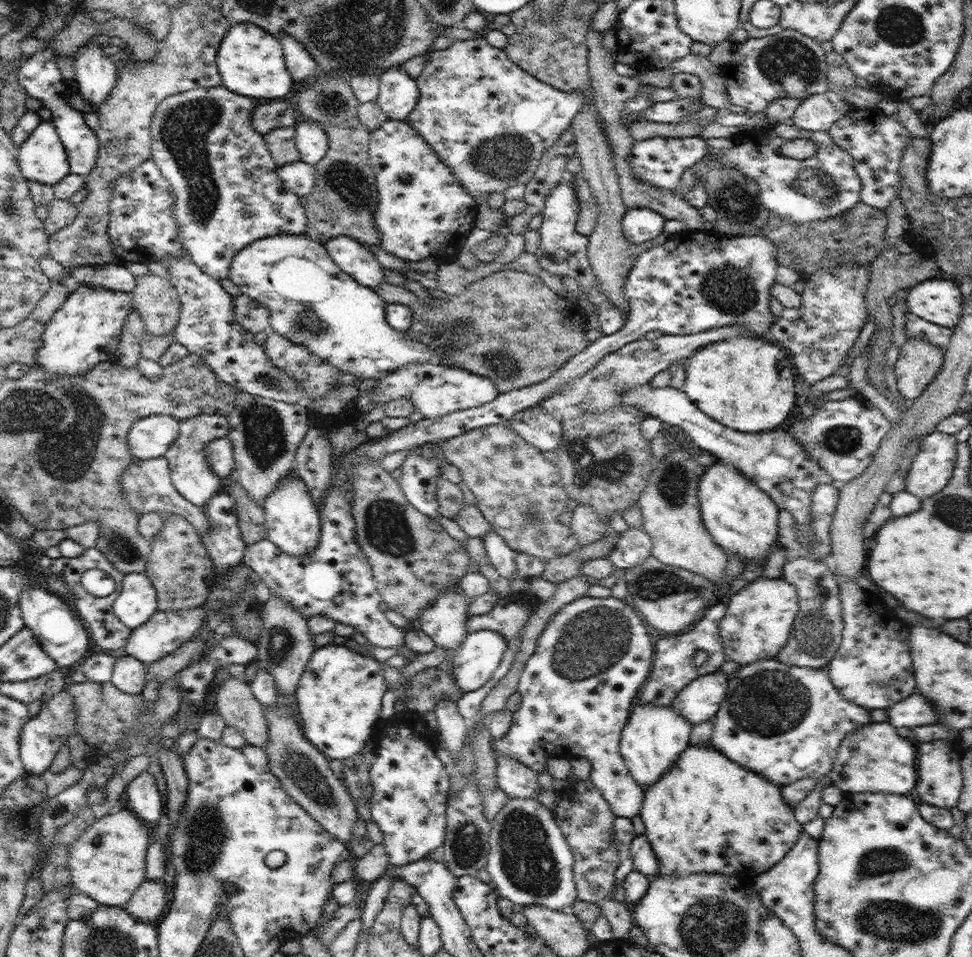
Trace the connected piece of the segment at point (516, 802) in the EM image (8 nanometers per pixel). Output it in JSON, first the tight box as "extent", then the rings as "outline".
{"extent":[484,797,578,912],"outline":[[[508,797],[508,802],[495,815],[491,823],[489,854],[484,868],[491,876],[491,885],[500,897],[507,898],[519,907],[538,904],[550,910],[573,912],[573,904],[578,899],[573,879],[573,853],[570,851],[564,833],[560,830],[551,809],[534,797]]]}

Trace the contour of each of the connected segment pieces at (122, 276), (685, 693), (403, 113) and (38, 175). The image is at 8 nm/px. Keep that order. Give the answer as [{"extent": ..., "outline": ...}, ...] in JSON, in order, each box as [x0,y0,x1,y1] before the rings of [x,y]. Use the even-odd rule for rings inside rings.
[{"extent":[60,263,136,294],"outline":[[[110,263],[104,265],[83,265],[74,269],[65,270],[66,277],[60,282],[66,286],[70,293],[80,286],[91,286],[92,283],[99,288],[126,292],[131,294],[136,288],[136,276],[124,265]]]},{"extent":[671,669,729,726],"outline":[[[721,669],[699,676],[678,692],[671,707],[682,712],[693,726],[707,722],[720,709],[720,704],[728,692],[729,677]]]},{"extent":[375,65,419,121],"outline":[[[403,65],[390,66],[380,75],[380,90],[375,102],[389,119],[406,121],[419,98],[416,80],[404,70]]]},{"extent":[18,120,70,186],"outline":[[[41,120],[18,147],[18,164],[26,180],[52,186],[70,174],[66,149],[52,120]]]}]

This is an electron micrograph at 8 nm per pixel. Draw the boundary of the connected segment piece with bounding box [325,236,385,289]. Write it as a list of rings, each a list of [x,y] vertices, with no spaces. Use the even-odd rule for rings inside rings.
[[[338,236],[325,244],[333,262],[361,286],[376,289],[384,280],[385,268],[378,262],[369,246],[348,236]]]

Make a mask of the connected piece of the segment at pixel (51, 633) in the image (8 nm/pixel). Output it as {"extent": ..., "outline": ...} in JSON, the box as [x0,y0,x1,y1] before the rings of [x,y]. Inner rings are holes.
{"extent":[18,585,89,667],"outline":[[[34,585],[22,590],[18,595],[18,606],[22,610],[22,620],[33,633],[40,647],[61,667],[70,667],[80,658],[88,656],[89,634],[78,612],[67,601],[51,595],[46,590]]]}

